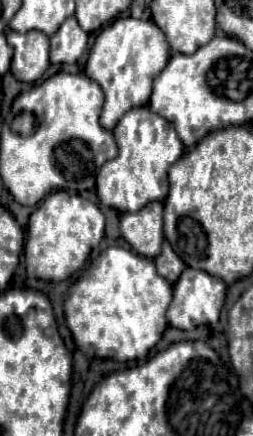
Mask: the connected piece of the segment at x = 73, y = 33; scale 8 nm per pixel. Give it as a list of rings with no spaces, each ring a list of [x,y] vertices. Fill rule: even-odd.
[[[67,18],[61,28],[51,36],[51,64],[75,64],[79,56],[87,48],[87,32],[81,30],[79,22],[75,18]]]

